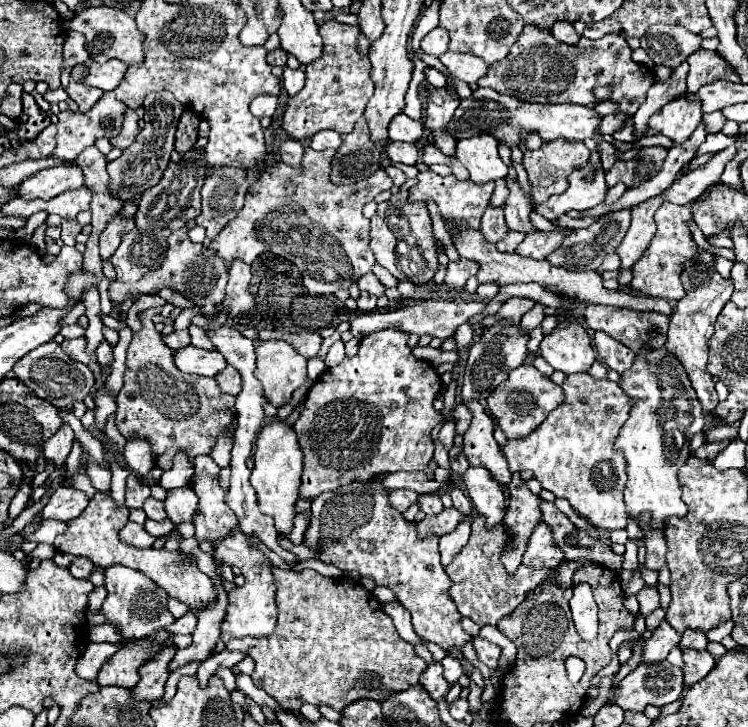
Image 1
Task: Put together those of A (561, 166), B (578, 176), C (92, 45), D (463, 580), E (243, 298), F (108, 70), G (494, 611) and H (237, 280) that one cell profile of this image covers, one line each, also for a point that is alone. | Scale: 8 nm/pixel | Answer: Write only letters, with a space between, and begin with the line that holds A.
A
B
C
D G
E H
F

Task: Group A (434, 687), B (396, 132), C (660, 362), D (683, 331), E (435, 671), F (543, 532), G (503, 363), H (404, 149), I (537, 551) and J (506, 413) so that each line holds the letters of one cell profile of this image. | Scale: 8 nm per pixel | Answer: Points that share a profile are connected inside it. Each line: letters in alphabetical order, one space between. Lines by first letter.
A E
B
C
D
F I
G
H
J

